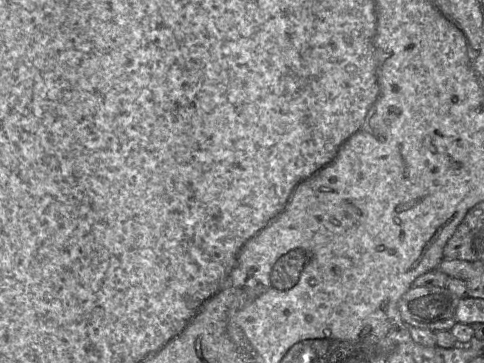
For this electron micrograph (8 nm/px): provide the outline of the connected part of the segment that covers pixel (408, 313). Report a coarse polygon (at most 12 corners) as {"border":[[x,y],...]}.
{"border":[[411,286],[399,301],[407,326],[450,331],[460,300],[446,287]]}

